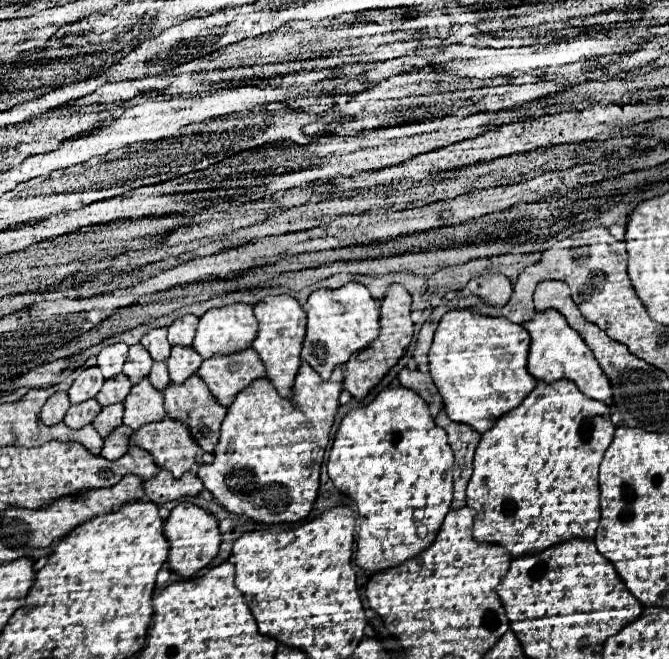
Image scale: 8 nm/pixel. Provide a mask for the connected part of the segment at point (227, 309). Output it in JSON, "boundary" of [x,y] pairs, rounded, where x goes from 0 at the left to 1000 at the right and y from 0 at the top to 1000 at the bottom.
{"boundary":[[[341,461],[341,464],[317,467],[305,480],[299,480],[296,504],[293,504],[287,528],[302,543],[311,543],[320,537],[344,537],[344,534],[356,534],[362,528],[377,525],[383,504],[386,504],[386,489],[377,476],[377,464],[374,461]]]}

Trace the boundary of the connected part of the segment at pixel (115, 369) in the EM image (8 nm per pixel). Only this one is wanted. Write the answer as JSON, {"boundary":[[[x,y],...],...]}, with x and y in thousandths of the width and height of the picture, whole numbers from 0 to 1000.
{"boundary":[[[185,519],[161,522],[146,537],[146,558],[152,561],[155,574],[167,574],[182,564],[182,552],[191,540],[191,525]]]}

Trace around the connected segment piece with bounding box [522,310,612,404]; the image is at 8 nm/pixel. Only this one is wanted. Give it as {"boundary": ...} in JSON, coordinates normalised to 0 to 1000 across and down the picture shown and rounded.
{"boundary":[[[831,470],[801,473],[798,483],[783,489],[780,495],[792,504],[792,513],[795,513],[792,540],[789,540],[789,564],[801,577],[831,580],[837,574],[849,574],[861,580],[867,595],[876,598],[879,604],[915,613],[915,592],[912,592],[909,574],[903,571],[900,558],[891,552],[891,543],[885,531],[876,525],[876,519],[870,516],[870,510],[849,495],[846,483],[837,480],[837,473]]]}

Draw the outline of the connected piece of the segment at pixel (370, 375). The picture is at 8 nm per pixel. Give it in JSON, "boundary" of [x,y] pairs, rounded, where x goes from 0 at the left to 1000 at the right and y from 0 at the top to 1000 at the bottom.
{"boundary":[[[583,431],[577,440],[577,449],[568,455],[568,510],[535,537],[526,537],[523,546],[514,555],[514,589],[529,604],[544,604],[556,586],[568,580],[568,574],[595,549],[595,543],[604,537],[616,516],[616,486],[613,486],[613,461],[616,452],[610,440],[601,431]]]}

